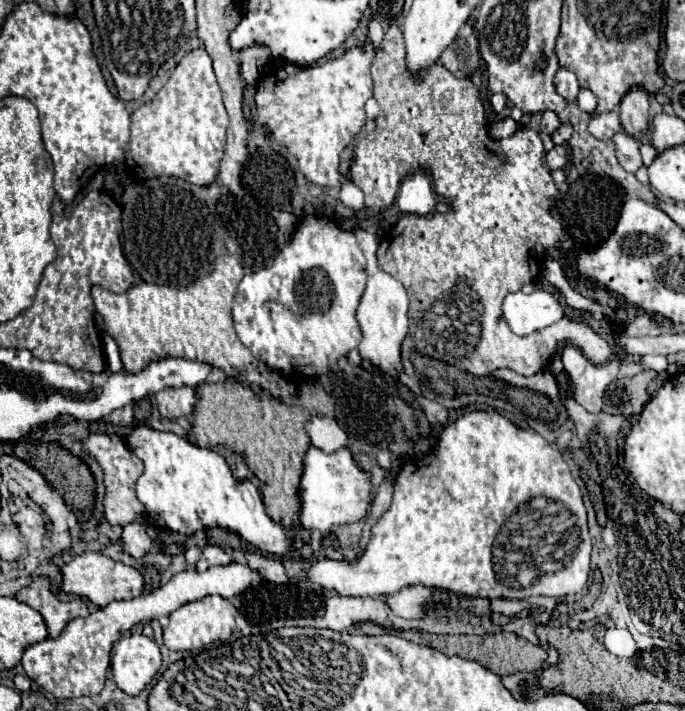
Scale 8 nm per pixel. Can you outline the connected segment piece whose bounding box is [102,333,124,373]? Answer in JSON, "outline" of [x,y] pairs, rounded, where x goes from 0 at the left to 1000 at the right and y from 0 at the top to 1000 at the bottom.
{"outline":[[[158,468],[149,471],[149,480],[152,480],[152,499],[155,499],[158,522],[161,522],[161,525],[172,525],[172,522],[178,522],[181,513],[178,513],[178,508],[175,508],[175,494],[172,494],[169,480],[166,480]]]}

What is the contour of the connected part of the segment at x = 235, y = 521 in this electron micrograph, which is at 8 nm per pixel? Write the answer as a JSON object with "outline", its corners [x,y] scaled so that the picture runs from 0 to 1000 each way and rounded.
{"outline":[[[216,598],[199,601],[184,615],[184,623],[210,651],[210,665],[199,679],[199,693],[216,719],[219,736],[231,744],[283,752],[289,744],[301,741],[333,741],[377,775],[400,783],[412,783],[423,769],[438,772],[444,767],[441,758],[418,758],[412,738],[400,736],[385,722],[385,707],[380,707],[374,685],[362,674],[342,674],[333,651],[315,634],[289,629],[254,609],[228,606]]]}

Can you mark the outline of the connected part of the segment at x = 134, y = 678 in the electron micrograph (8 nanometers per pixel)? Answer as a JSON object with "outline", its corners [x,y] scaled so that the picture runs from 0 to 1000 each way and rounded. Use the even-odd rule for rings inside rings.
{"outline":[[[187,890],[164,910],[164,955],[184,977],[207,975],[236,935],[231,907],[207,893]]]}

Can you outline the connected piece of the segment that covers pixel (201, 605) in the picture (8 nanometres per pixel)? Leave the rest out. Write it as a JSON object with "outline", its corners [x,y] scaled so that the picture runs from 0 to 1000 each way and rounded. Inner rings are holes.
{"outline":[[[307,837],[298,840],[295,845],[272,848],[248,865],[248,876],[239,885],[239,907],[251,916],[283,916],[312,902],[330,902],[345,882],[342,871],[345,871],[345,854],[321,837]]]}

